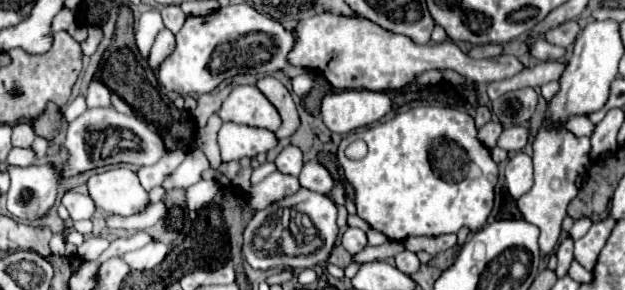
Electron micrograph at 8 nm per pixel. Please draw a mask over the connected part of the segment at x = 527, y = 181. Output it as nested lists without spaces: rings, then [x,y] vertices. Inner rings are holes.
[[[517,152],[513,158],[507,160],[505,166],[505,184],[509,194],[517,200],[533,186],[533,164],[531,158],[523,152]]]

